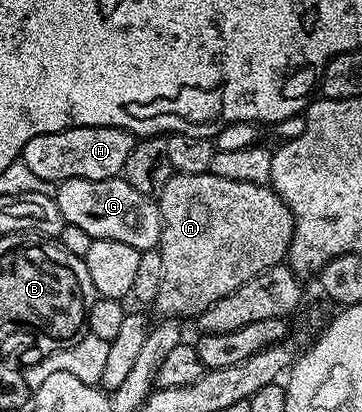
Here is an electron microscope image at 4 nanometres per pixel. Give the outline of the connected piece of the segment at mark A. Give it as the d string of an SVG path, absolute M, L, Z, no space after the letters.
M211 172L207 174L173 173L166 188L162 188L158 205L160 207L160 244L158 249L162 256L162 288L158 288L154 309L165 319L195 319L196 315L206 312L206 308L210 308L210 304L218 304L218 300L222 300L222 296L230 296L230 292L242 288L242 284L246 284L246 280L258 276L263 270L268 270L272 266L281 265L288 257L288 249L292 243L292 233L294 232L294 216L292 210L286 208L284 201L273 192L271 185L246 184L246 180L226 180L226 176L214 176Z

